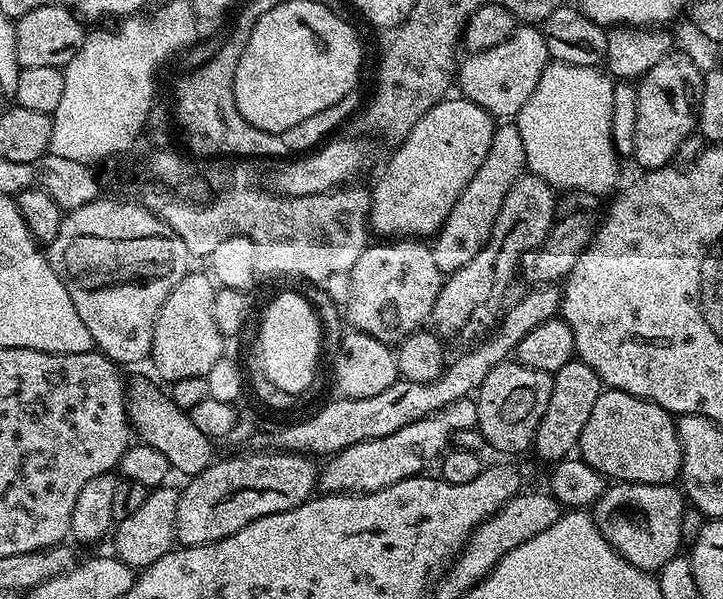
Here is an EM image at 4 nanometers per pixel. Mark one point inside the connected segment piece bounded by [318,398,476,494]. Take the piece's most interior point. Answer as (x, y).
(369, 466)

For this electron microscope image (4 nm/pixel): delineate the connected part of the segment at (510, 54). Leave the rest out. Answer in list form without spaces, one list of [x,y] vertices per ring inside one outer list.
[[[536,26],[517,27],[506,42],[498,42],[498,46],[490,46],[490,50],[463,57],[458,68],[459,95],[482,106],[482,110],[489,112],[493,118],[514,118],[522,106],[526,106],[530,94],[534,94],[534,86],[538,86],[538,78],[542,78],[549,63],[543,31]]]

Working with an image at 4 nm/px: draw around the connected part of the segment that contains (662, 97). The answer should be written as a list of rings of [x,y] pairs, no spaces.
[[[669,51],[663,56],[645,75],[638,81],[636,93],[638,94],[638,122],[634,131],[634,150],[631,155],[633,161],[640,170],[651,170],[653,168],[666,168],[673,163],[676,151],[688,140],[691,132],[697,131],[696,115],[700,109],[700,95],[702,94],[702,68],[699,68],[684,52]]]

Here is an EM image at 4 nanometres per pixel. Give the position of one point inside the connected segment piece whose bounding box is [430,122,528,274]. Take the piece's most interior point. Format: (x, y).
(468, 227)

